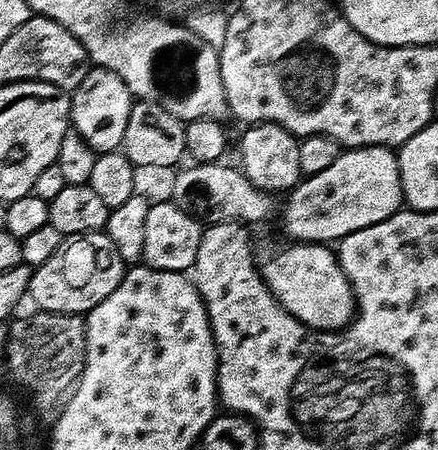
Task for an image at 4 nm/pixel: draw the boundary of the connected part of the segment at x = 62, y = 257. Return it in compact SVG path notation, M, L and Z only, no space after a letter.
M103 230L68 234L62 244L45 260L45 264L34 267L31 271L31 283L27 289L30 301L35 301L40 311L86 315L109 292L121 284L125 273L125 263L117 256L113 240Z

